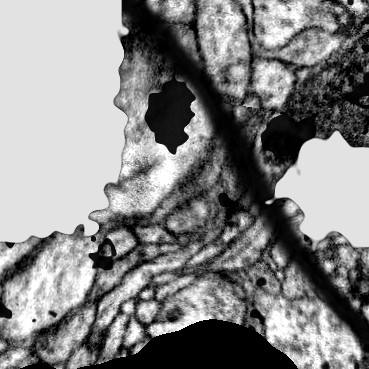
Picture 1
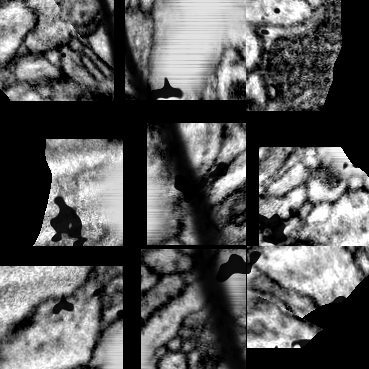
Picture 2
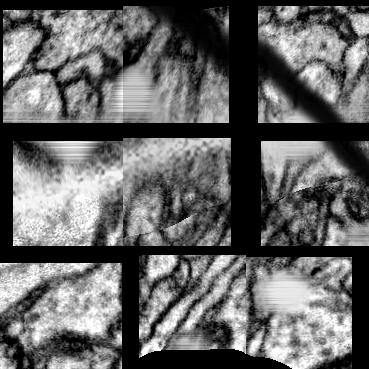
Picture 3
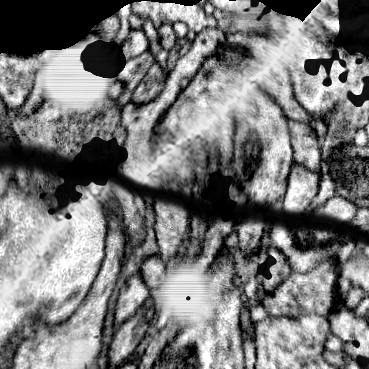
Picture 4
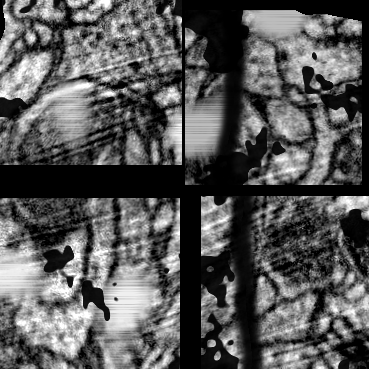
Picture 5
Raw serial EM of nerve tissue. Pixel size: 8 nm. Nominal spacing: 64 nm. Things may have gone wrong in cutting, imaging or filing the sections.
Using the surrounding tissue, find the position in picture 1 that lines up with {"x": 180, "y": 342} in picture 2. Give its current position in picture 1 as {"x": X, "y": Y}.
{"x": 149, "y": 294}

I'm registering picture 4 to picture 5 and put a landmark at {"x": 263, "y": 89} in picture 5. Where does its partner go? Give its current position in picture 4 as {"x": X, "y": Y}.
{"x": 284, "y": 107}

